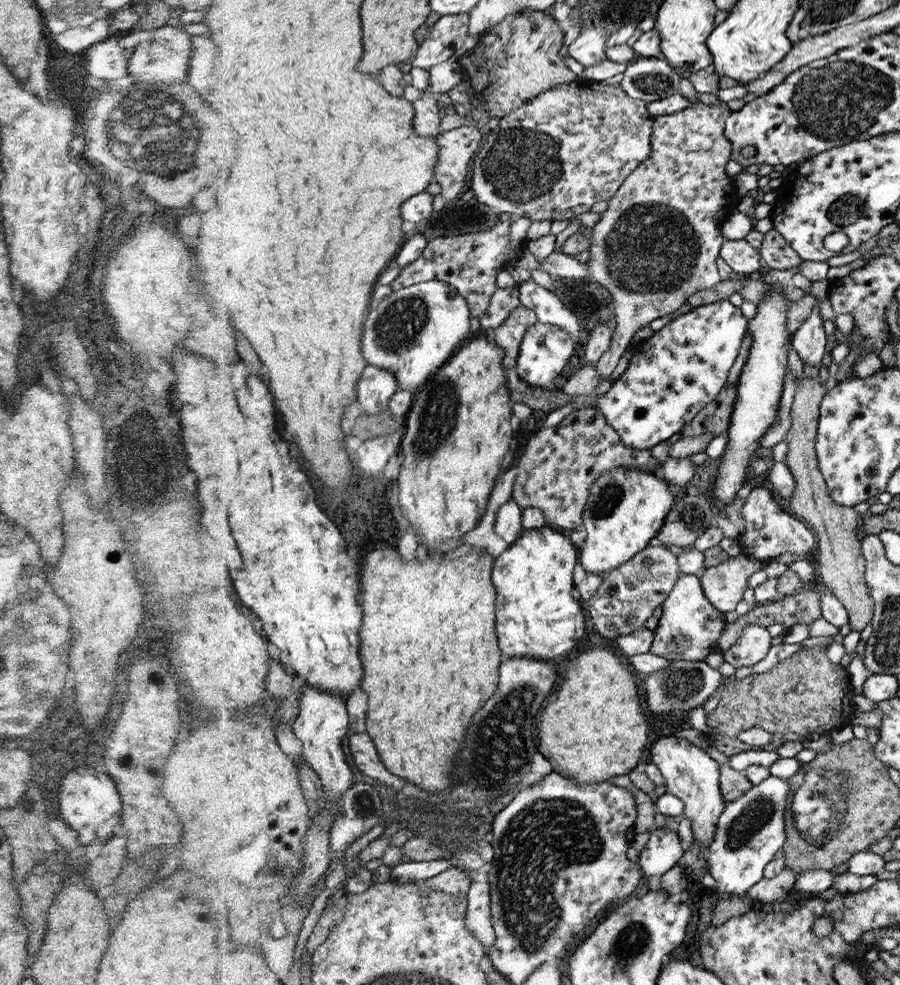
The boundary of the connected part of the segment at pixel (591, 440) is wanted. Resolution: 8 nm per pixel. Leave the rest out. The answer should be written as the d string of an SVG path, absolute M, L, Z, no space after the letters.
M596 406L590 409L574 410L557 426L545 426L530 437L515 469L517 474L512 499L523 510L537 507L545 515L548 524L554 528L563 529L566 533L574 531L574 528L583 522L582 512L585 512L584 504L587 504L590 498L590 487L598 480L598 477L602 476L602 473L610 472L610 469L618 467L654 472L659 467L659 460L654 458L651 449L638 450L627 447L622 442L621 435L609 425L604 412Z

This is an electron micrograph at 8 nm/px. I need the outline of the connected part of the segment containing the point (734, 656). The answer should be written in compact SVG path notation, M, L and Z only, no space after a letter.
M746 625L739 632L736 642L722 652L724 660L736 669L754 666L769 653L772 639L766 627Z

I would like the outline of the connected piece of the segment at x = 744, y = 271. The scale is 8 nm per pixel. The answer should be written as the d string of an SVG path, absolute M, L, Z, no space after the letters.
M746 239L725 240L721 248L722 258L730 265L733 275L745 277L752 272L760 272L761 256L759 250L750 245Z

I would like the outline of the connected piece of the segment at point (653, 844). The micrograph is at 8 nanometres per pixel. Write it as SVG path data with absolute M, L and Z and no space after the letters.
M670 827L654 828L639 854L638 865L647 877L662 876L682 858L684 851L678 831Z

